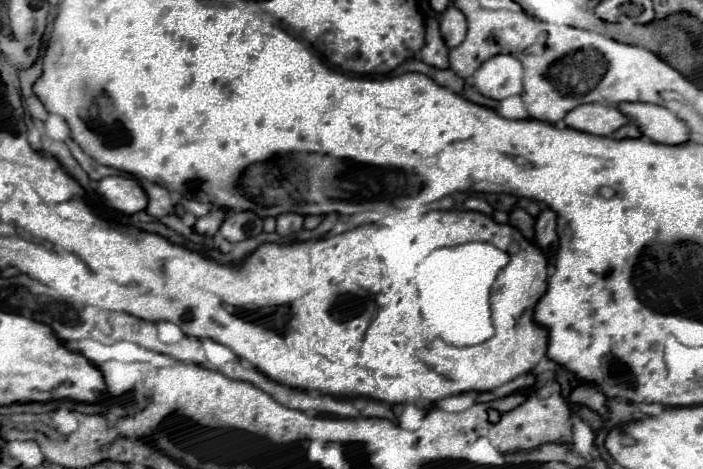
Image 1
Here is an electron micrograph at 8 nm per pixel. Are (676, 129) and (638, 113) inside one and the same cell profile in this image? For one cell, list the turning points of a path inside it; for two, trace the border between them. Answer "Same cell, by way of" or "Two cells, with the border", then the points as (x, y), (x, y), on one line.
Same cell, by way of (659, 115)

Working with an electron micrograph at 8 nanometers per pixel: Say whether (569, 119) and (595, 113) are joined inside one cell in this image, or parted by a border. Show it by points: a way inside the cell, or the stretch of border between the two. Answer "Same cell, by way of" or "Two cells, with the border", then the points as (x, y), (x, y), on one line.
Same cell, by way of (582, 117)

